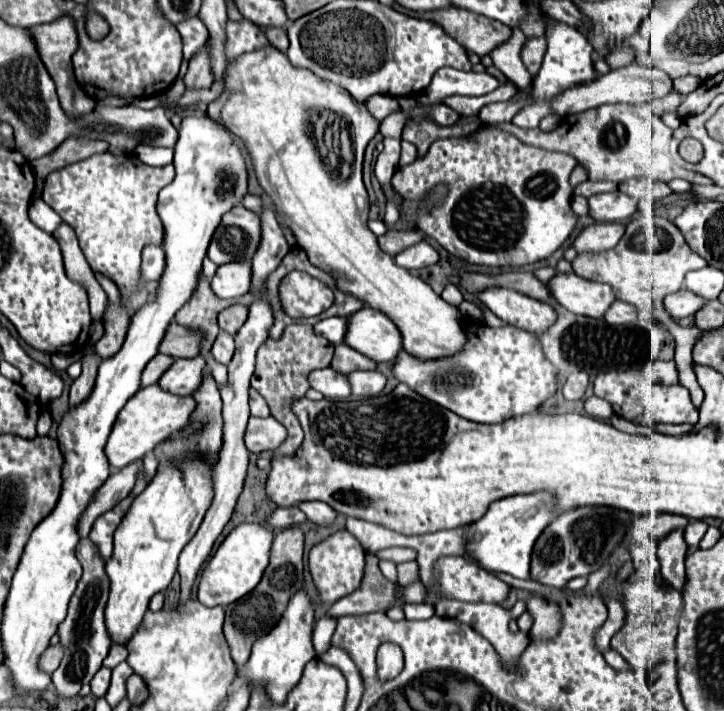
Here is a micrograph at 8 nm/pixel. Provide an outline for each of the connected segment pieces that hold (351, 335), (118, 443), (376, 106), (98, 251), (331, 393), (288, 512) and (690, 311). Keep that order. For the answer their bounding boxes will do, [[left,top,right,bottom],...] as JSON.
[[344,306,402,362],[106,384,196,470],[364,94,400,120],[44,152,174,312],[310,368,350,398],[266,508,306,528],[664,288,706,320]]

